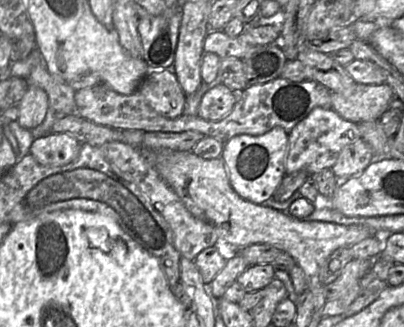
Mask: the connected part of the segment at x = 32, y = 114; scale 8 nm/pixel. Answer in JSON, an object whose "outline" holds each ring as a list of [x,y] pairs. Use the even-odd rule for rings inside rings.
{"outline":[[[29,85],[18,103],[17,122],[26,129],[39,126],[46,118],[49,103],[47,93],[40,87]]]}

